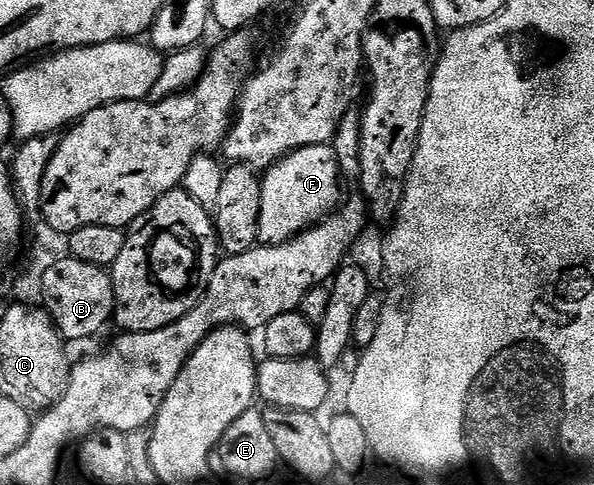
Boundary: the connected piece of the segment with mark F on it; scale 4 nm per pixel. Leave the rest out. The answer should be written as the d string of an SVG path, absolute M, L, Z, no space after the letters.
M332 144L311 145L292 149L286 157L280 157L274 165L264 170L261 179L263 199L259 199L259 235L258 242L263 245L278 245L291 240L296 233L302 233L310 225L317 224L323 217L329 216L338 208L342 200L341 181L343 174Z

